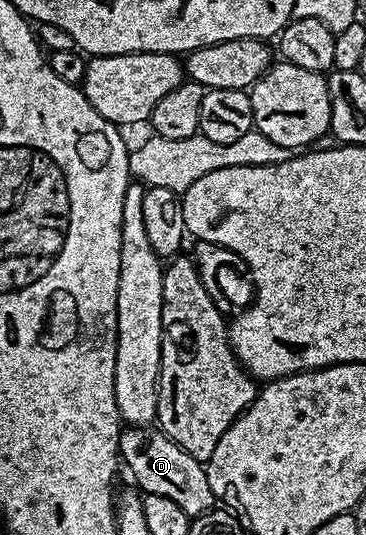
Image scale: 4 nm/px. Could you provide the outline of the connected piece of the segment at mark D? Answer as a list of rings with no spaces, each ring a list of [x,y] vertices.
[[[127,426],[118,436],[118,450],[125,470],[127,467],[131,477],[138,482],[136,487],[139,492],[168,497],[168,501],[180,505],[180,509],[191,517],[202,515],[215,506],[216,496],[212,493],[212,485],[208,485],[203,460],[184,453],[184,449],[180,449],[180,445],[176,445],[176,441],[169,439],[160,429]]]

